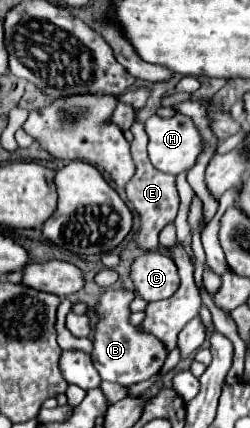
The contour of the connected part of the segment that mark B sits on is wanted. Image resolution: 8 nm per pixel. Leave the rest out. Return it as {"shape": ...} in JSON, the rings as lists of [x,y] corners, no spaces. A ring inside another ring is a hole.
{"shape":[[[125,287],[107,289],[99,295],[97,305],[93,309],[95,317],[99,317],[99,319],[95,323],[93,351],[91,351],[95,369],[101,373],[101,379],[119,383],[123,387],[133,385],[133,387],[129,387],[129,395],[133,395],[133,397],[151,389],[161,379],[161,375],[155,375],[155,373],[161,371],[161,367],[167,359],[167,349],[163,349],[163,343],[157,337],[151,337],[149,333],[143,333],[143,329],[129,323],[129,317],[131,317],[129,303],[135,297],[137,297],[135,291],[129,291]],[[151,375],[155,375],[155,377],[151,377]],[[139,381],[143,381],[143,383],[139,383]]]}

